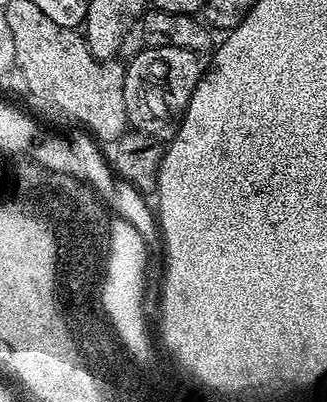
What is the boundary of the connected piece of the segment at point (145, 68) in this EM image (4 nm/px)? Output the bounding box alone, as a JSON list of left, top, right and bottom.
[124,46,204,141]

